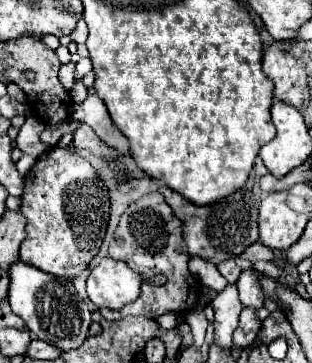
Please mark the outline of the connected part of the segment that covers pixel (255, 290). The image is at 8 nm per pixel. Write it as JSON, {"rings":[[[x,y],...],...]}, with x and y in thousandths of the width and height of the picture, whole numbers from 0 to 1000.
{"rings":[[[785,738],[760,771],[760,793],[766,793],[766,826],[779,832],[779,843],[798,843],[798,848],[837,848],[843,843],[843,804],[837,804],[837,788],[824,782],[824,755],[811,738]]]}

